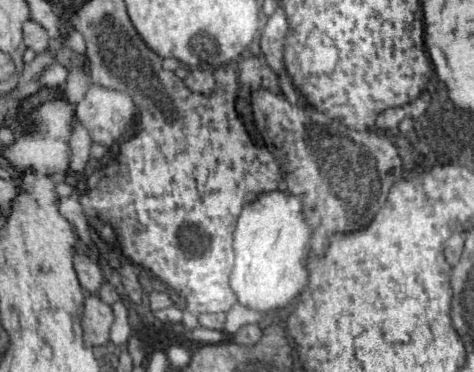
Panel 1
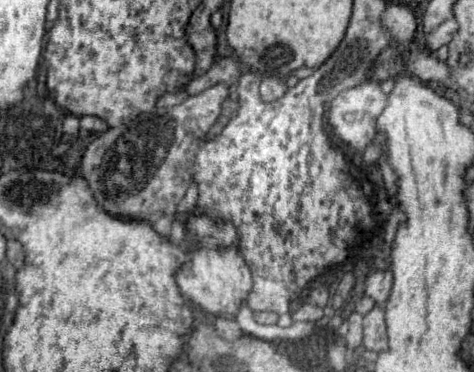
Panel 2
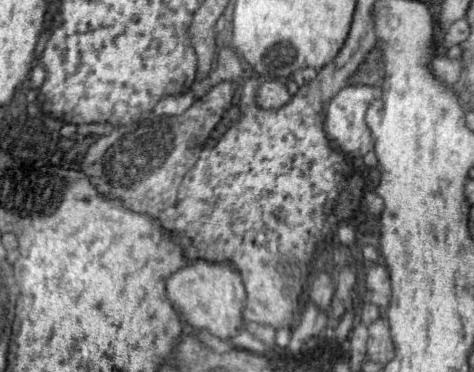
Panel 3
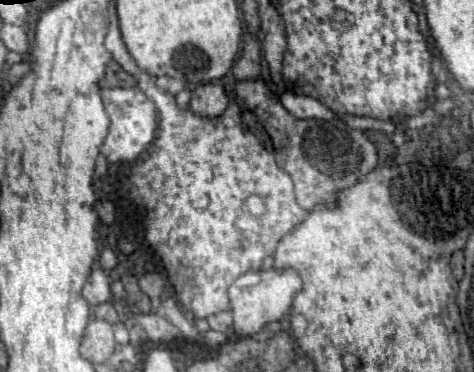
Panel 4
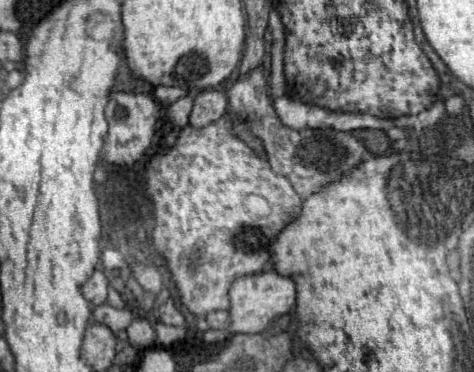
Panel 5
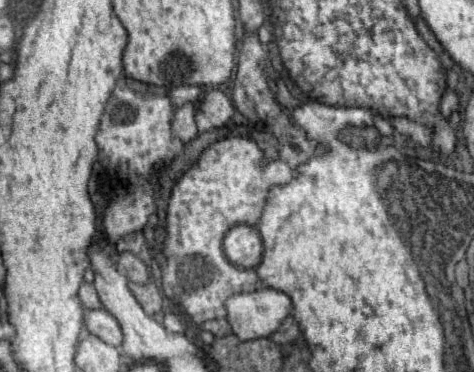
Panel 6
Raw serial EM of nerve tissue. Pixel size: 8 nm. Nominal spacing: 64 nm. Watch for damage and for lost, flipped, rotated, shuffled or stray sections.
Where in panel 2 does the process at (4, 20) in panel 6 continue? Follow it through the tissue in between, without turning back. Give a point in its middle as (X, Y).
(445, 32)

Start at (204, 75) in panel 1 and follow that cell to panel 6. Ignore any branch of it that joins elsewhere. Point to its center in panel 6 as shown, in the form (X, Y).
(216, 109)

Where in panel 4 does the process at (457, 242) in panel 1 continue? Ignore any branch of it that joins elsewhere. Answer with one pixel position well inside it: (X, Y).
(458, 259)

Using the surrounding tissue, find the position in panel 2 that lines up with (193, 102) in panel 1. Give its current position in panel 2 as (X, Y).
(281, 104)

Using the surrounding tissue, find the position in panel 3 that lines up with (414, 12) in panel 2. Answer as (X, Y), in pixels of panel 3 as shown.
(421, 12)

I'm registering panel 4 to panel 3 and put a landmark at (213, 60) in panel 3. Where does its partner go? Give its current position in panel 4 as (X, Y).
(264, 63)

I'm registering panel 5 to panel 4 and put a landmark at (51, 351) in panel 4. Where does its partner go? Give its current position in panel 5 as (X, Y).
(54, 349)

